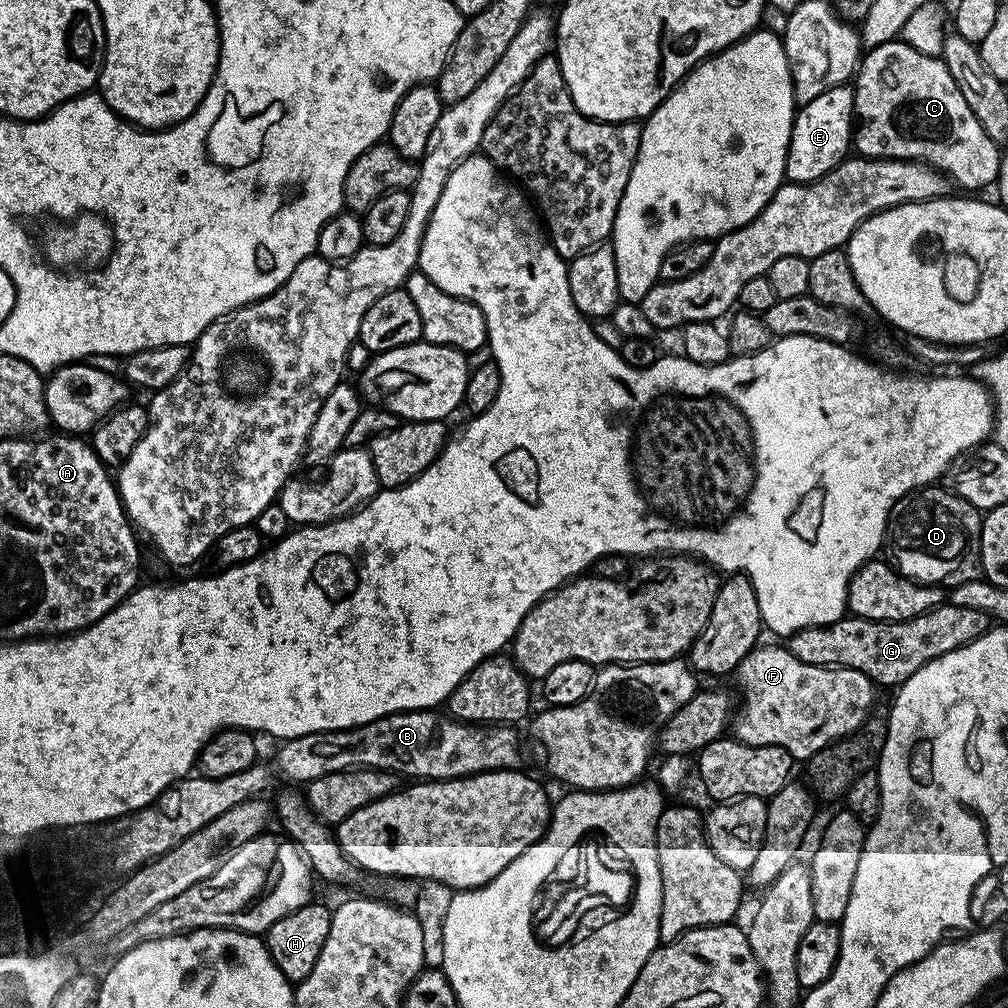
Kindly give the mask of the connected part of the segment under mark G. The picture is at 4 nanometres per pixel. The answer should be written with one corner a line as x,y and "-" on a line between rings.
945,602
918,618
902,622
887,624
884,620
841,618
821,628
803,628
787,637
786,646
794,658
810,666
853,668
869,676
877,685
899,686
932,660
974,642
989,627
990,617
982,610
969,610
967,606

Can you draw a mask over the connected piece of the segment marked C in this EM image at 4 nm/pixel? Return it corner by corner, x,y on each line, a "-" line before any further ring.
897,38
863,53
854,76
854,148
874,160
920,160
943,172
953,185
988,188
1000,179
1001,145
995,144
962,98
958,82
939,55
927,56

